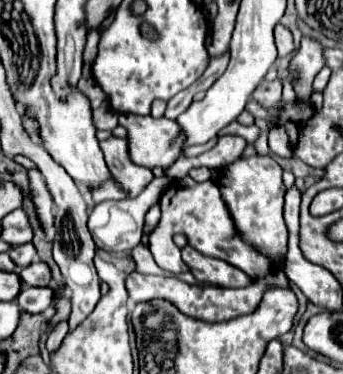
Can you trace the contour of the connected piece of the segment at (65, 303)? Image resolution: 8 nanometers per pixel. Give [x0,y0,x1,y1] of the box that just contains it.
[51,295,71,327]

